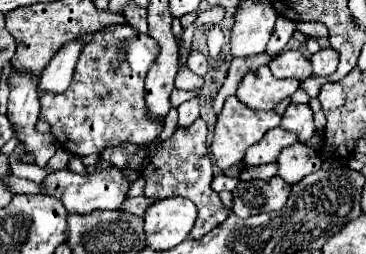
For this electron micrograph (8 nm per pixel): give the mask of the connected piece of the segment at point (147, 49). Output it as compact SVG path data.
M116 24L108 31L98 31L94 39L82 49L74 79L68 91L52 95L50 91L40 97L40 119L50 123L56 143L72 155L100 155L106 147L124 141L144 145L162 131L162 123L148 117L144 105L144 77L156 61L158 43L128 24Z

